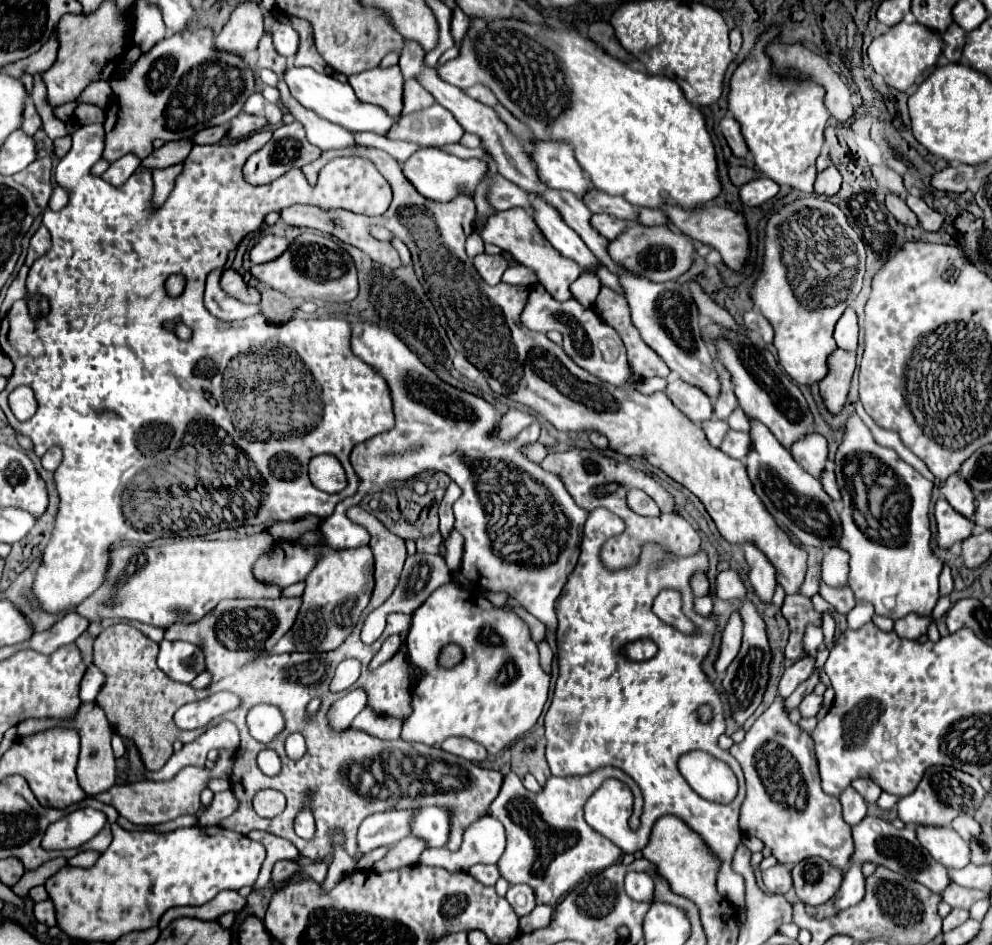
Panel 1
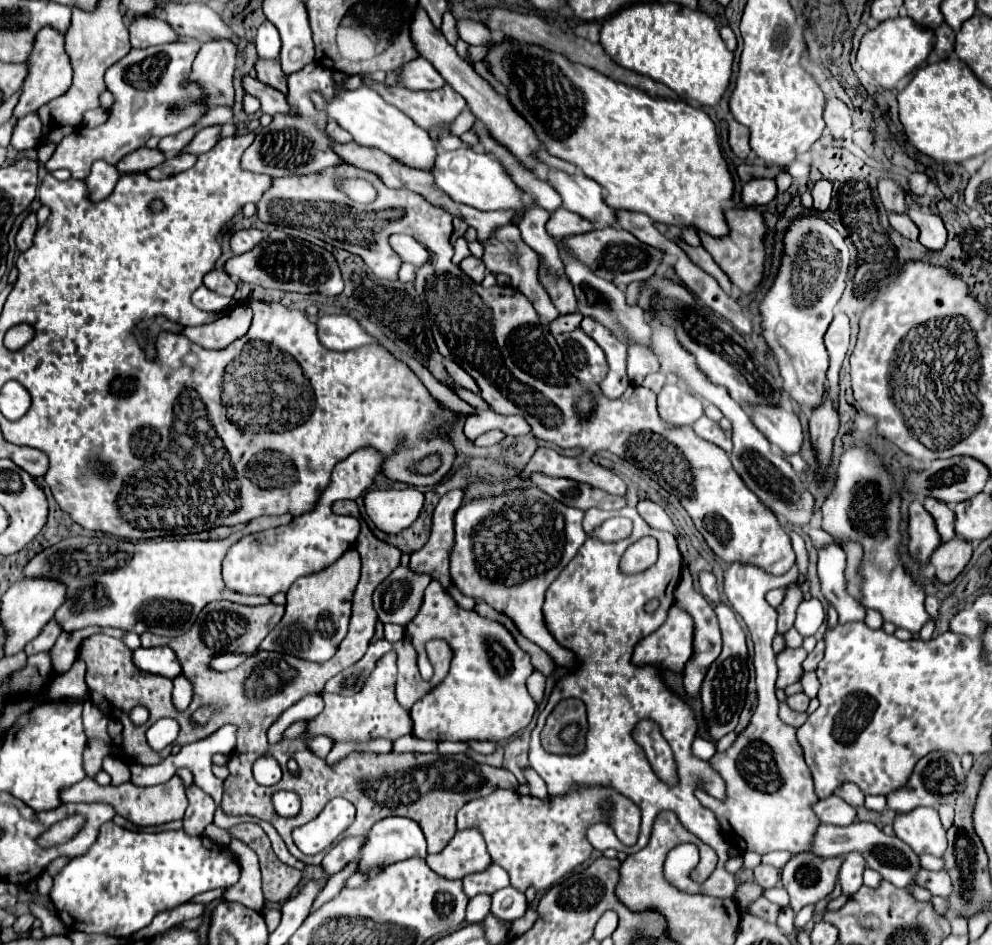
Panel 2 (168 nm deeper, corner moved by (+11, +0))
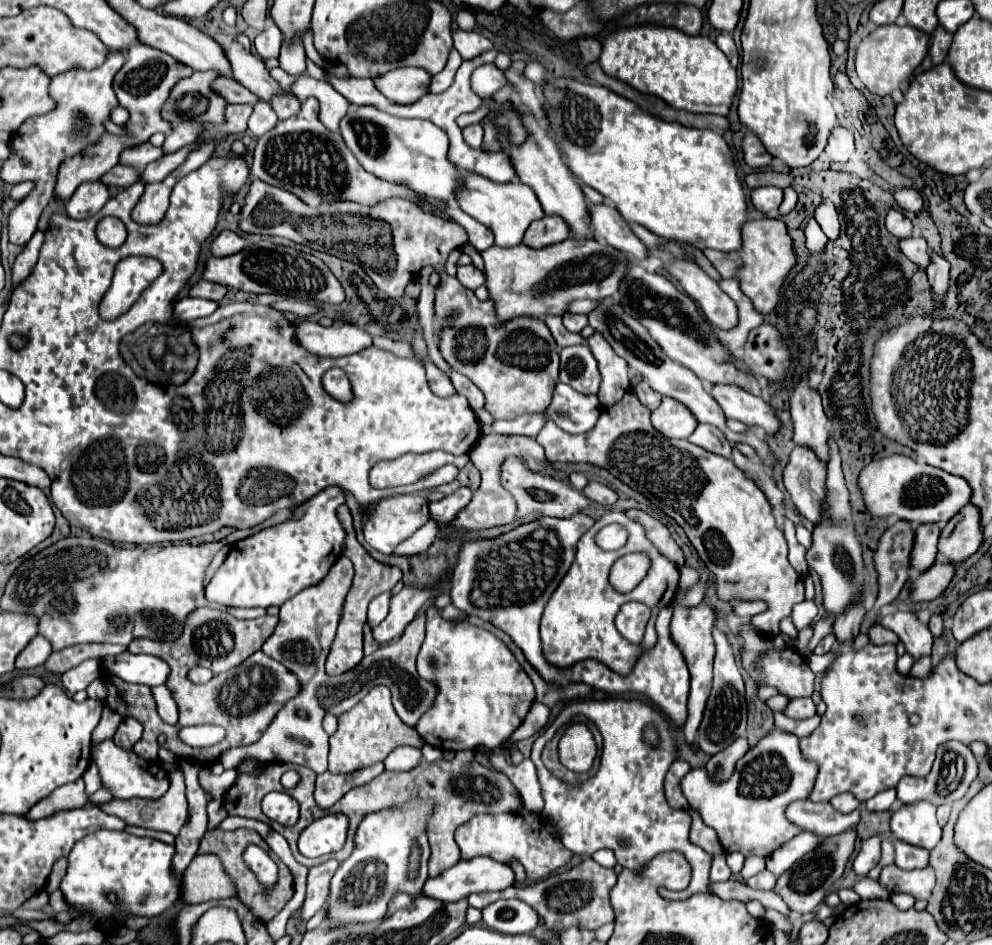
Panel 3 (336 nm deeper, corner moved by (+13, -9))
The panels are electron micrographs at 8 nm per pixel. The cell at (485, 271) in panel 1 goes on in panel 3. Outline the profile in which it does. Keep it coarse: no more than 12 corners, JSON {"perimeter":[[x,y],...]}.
{"perimeter":[[460,266],[456,278],[470,290],[484,284],[474,266]]}

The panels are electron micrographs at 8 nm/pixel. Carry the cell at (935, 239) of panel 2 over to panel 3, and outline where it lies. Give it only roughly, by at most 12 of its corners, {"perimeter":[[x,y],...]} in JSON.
{"perimeter":[[936,252],[926,266],[934,294],[948,290],[950,262]]}

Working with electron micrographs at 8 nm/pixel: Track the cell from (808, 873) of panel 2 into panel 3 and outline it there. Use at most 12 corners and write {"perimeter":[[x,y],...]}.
{"perimeter":[[854,830],[830,836],[778,878],[792,912],[814,912],[854,852]]}

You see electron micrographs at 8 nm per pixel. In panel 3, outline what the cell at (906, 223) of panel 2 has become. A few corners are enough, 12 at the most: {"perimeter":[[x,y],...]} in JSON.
{"perimeter":[[922,236],[900,240],[900,250],[926,268],[928,244]]}

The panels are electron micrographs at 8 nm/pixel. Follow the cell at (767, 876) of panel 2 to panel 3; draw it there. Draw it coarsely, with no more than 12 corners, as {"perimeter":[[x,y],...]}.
{"perimeter":[[764,872],[746,880],[750,888],[774,890],[776,876]]}

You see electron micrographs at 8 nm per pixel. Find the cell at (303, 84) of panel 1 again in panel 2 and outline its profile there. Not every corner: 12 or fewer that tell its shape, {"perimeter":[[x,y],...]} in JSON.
{"perimeter":[[374,89],[312,97],[360,147],[434,169],[436,141]]}

